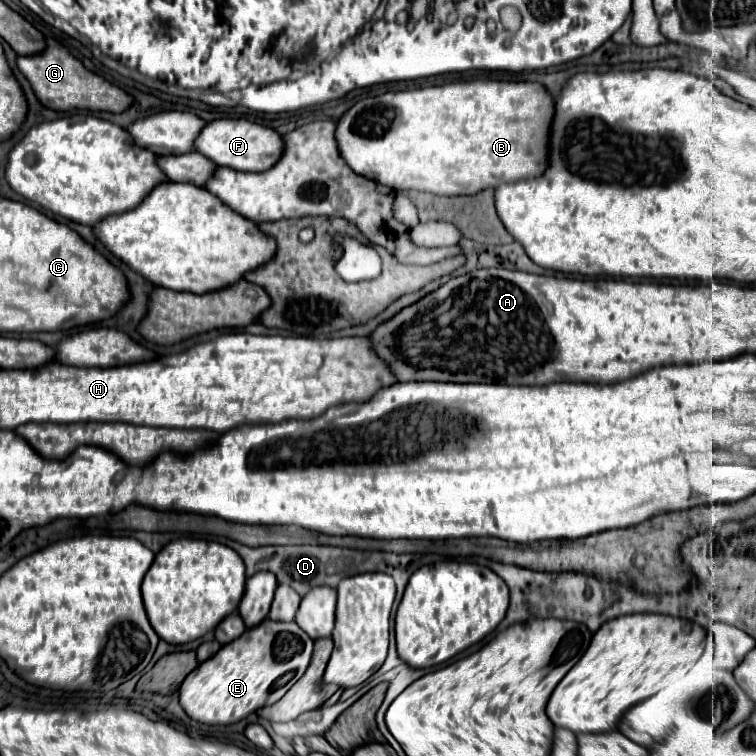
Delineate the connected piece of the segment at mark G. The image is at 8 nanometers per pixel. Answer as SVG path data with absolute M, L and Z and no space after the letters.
M46 38L46 50L32 56L16 58L18 70L30 82L36 98L50 110L68 112L68 110L106 110L106 112L122 112L132 104L132 98L120 88L112 86L104 78L88 72L70 52L52 38Z

